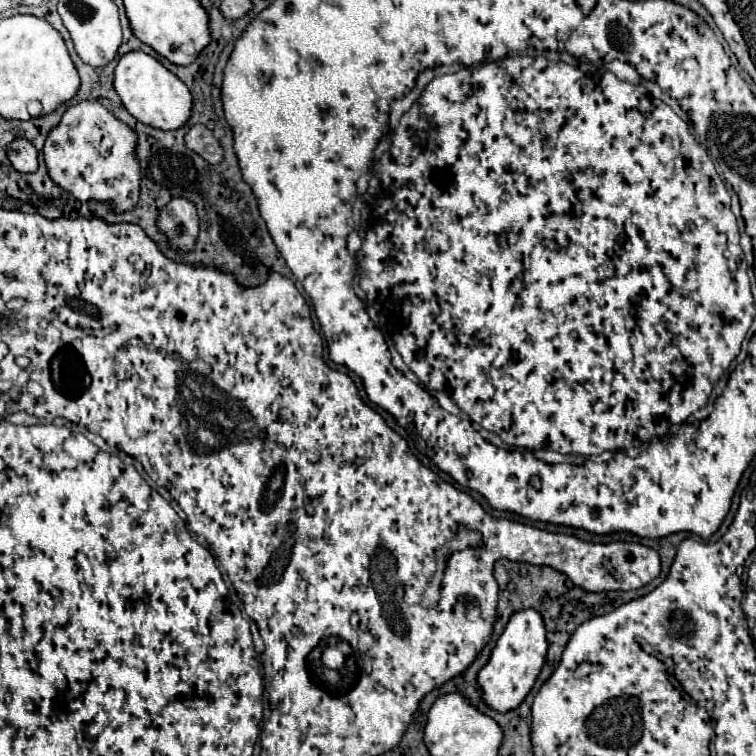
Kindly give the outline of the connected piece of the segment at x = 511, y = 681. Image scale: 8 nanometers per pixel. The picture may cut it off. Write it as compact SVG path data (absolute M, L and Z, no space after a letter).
M532 608L516 612L510 618L504 634L500 636L496 648L492 650L488 664L478 672L478 684L484 692L486 704L498 712L508 712L520 706L520 702L534 686L546 662L546 652L548 652L548 640L546 640L546 626L542 614Z

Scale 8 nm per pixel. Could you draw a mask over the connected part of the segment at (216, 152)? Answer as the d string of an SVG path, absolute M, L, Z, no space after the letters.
M196 124L186 134L186 146L200 154L208 164L218 164L224 158L224 150L220 142L212 136L212 130L208 130L204 124Z

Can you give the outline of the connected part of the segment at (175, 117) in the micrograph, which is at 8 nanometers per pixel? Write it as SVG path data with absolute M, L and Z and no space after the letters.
M128 52L120 58L114 74L114 88L124 108L142 124L160 130L178 130L188 122L192 112L192 94L188 86L168 68L164 68L162 62L158 62L154 56L146 52Z

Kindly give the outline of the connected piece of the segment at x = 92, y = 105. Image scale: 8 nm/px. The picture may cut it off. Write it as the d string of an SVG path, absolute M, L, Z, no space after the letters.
M84 100L70 106L62 122L50 132L44 144L44 160L50 178L72 192L80 202L116 200L116 212L132 210L140 194L140 166L134 156L136 134L100 102Z

